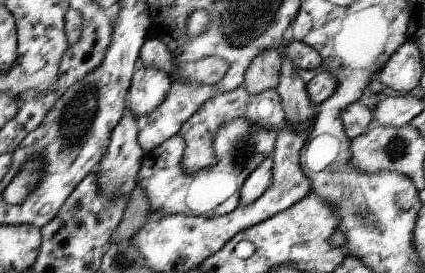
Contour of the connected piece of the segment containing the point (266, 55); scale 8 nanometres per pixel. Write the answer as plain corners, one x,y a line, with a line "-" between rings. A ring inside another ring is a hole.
278,49
263,51
246,71
244,86
251,95
277,89
282,81
282,55

